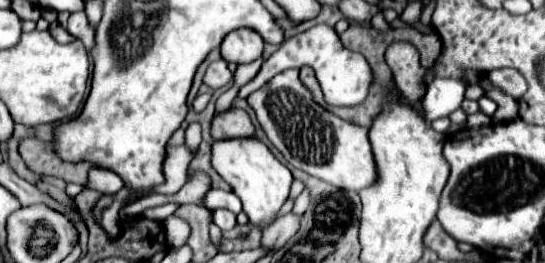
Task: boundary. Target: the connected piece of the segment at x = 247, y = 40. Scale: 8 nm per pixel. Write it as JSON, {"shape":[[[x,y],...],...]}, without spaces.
{"shape":[[[238,28],[224,38],[220,52],[226,62],[248,64],[262,56],[264,40],[258,32],[252,32],[250,28]]]}

